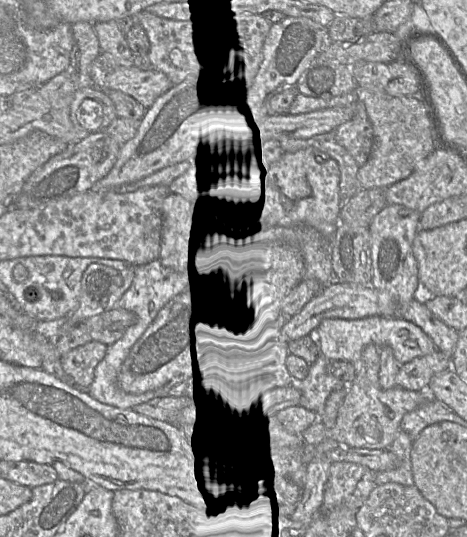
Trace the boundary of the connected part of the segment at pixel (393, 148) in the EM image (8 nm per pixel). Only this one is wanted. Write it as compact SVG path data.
M357 86L352 99L364 106L373 131L373 145L365 164L358 168L360 188L385 189L409 177L418 164L435 150L428 110L416 96L390 96L378 89Z

